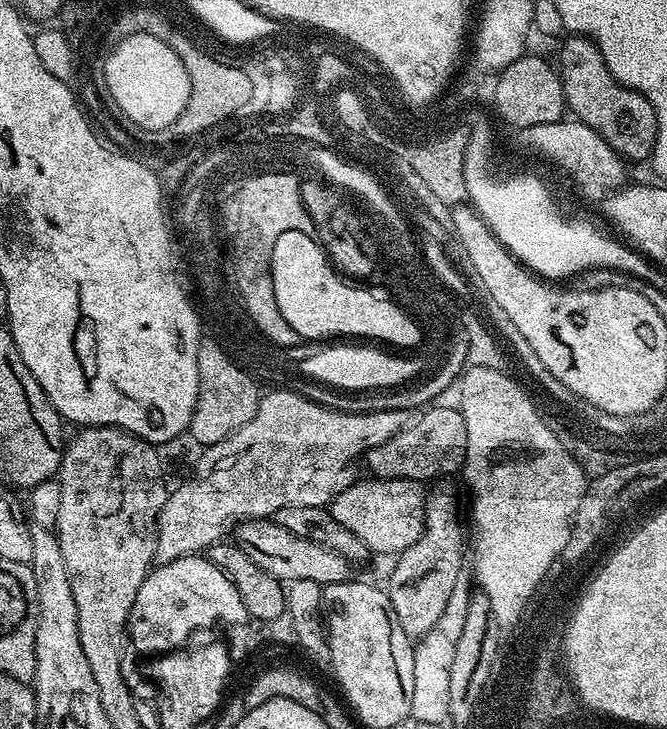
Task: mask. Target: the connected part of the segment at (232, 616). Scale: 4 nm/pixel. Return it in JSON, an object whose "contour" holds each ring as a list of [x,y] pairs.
{"contour":[[[207,555],[183,556],[165,564],[156,564],[138,586],[138,598],[128,615],[127,635],[130,644],[140,652],[167,654],[183,649],[195,632],[215,624],[231,626],[249,618],[242,597],[234,590],[234,582],[214,566]]]}

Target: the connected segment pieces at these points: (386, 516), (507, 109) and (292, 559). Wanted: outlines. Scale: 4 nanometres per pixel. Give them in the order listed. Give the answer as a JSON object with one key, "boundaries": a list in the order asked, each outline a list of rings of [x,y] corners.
{"boundaries":[[[[357,479],[332,500],[330,511],[334,522],[350,530],[350,534],[358,534],[366,542],[369,553],[381,552],[391,557],[405,552],[424,533],[425,485],[418,480],[367,479]]],[[[522,55],[511,62],[496,76],[497,114],[501,121],[504,120],[512,128],[523,130],[534,126],[546,126],[565,119],[566,105],[564,91],[560,81],[559,71],[552,68],[543,56]]],[[[275,519],[241,520],[235,525],[235,543],[262,570],[274,574],[281,582],[297,580],[298,578],[310,578],[310,582],[325,584],[337,584],[353,579],[353,565],[342,554],[334,554],[334,550],[326,550],[326,546],[318,546],[318,542],[310,542],[306,538],[298,538],[298,534],[290,534],[290,530],[282,530]]]]}

